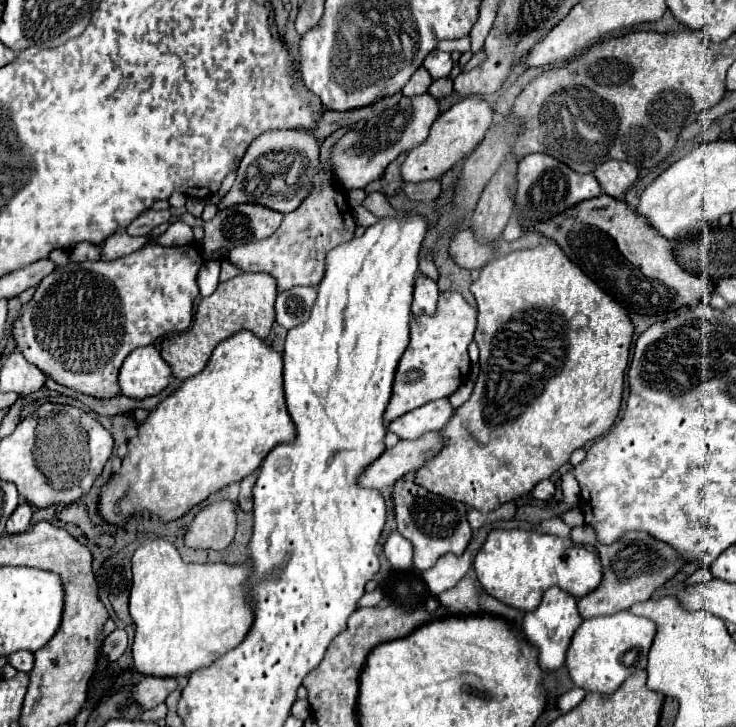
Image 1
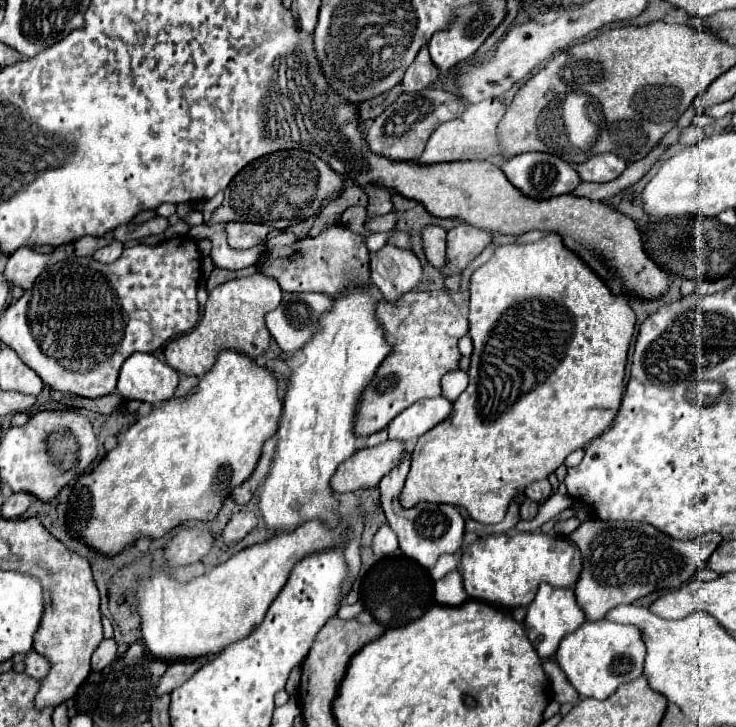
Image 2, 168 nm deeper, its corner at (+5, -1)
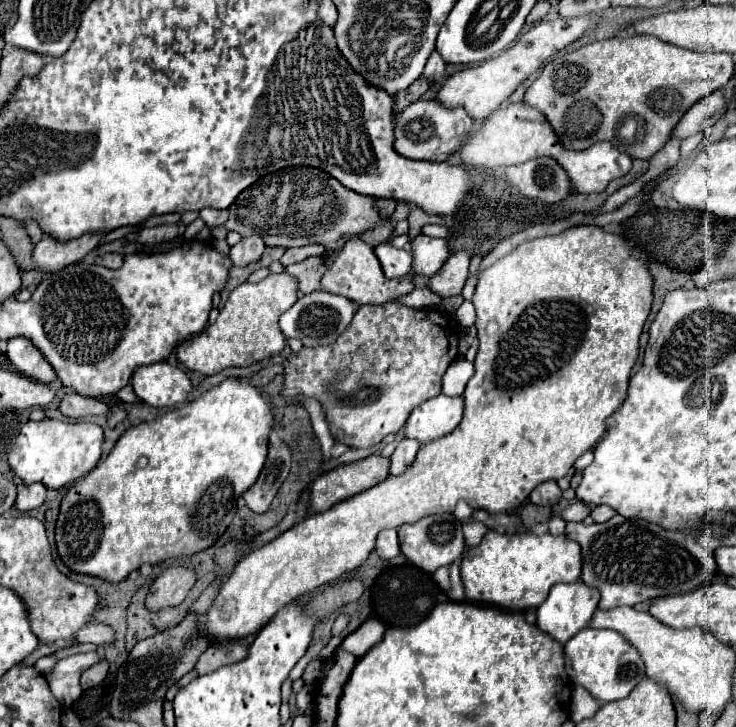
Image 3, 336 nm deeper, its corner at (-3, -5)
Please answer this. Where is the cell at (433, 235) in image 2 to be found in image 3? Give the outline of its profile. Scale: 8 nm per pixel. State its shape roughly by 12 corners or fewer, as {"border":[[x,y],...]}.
{"border":[[418,235],[412,241],[414,269],[432,277],[448,259],[446,239]]}

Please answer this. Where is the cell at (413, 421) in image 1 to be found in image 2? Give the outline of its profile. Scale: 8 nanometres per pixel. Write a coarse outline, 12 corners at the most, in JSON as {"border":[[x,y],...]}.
{"border":[[446,397],[420,399],[388,425],[390,439],[414,441],[452,413]]}

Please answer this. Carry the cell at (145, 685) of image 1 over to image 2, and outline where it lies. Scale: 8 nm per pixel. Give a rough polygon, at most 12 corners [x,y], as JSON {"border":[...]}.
{"border":[[176,661],[160,679],[156,695],[172,693],[206,663]]}

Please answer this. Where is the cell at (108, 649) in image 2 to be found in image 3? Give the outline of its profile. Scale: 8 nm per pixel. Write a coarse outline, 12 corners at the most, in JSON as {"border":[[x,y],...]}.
{"border":[[102,659],[82,673],[82,689],[100,685],[108,675]]}

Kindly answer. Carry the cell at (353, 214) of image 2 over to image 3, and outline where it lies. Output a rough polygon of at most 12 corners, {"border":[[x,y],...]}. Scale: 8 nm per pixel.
{"border":[[316,167],[268,173],[224,227],[266,245],[338,249],[368,197]]}

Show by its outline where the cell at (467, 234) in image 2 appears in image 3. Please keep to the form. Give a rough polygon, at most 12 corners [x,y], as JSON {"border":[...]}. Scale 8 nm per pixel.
{"border":[[470,249],[454,251],[430,289],[440,297],[460,295],[468,279]]}

